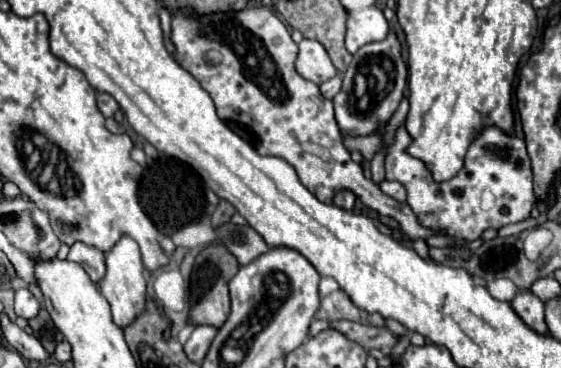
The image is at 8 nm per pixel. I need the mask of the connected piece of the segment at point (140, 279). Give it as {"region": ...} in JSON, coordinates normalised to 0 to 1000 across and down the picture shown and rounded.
{"region":[[[217,644],[196,688],[189,688],[189,747],[175,774],[178,796],[200,834],[203,878],[221,894],[235,883],[257,845],[260,845],[260,731],[253,720],[250,677],[239,649]]]}

